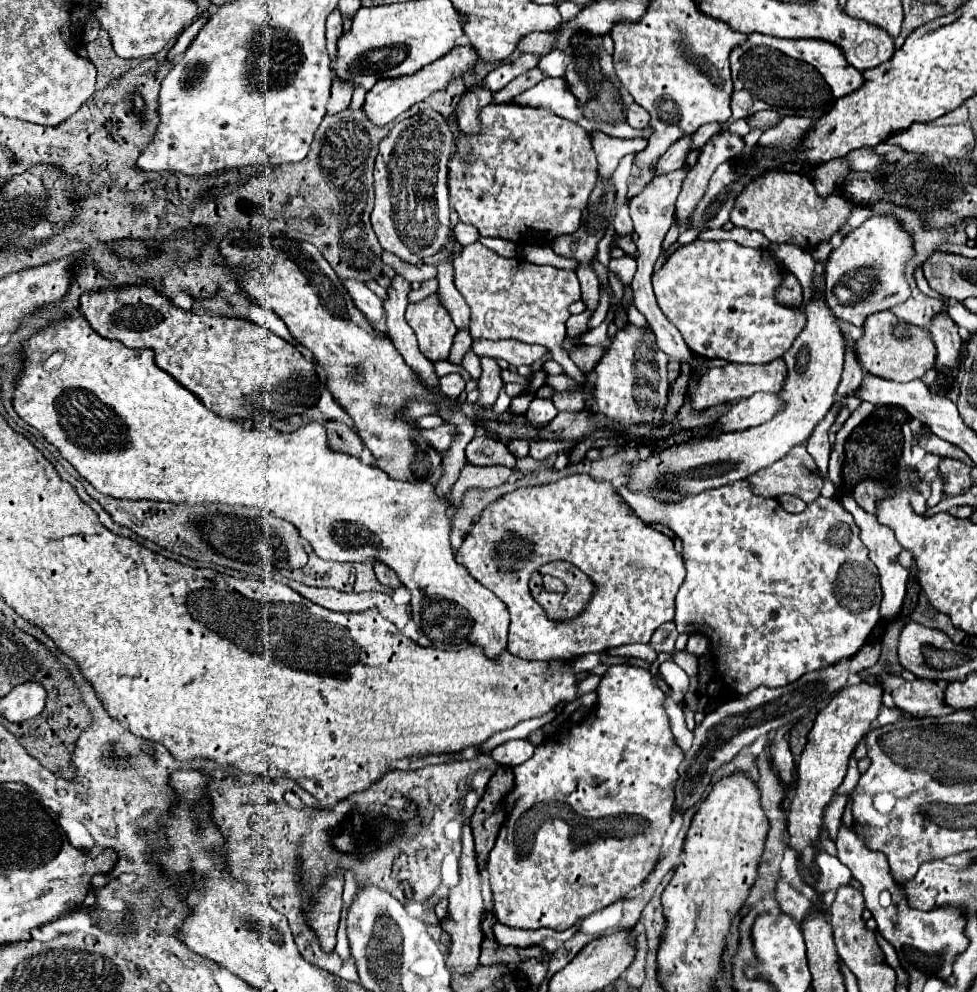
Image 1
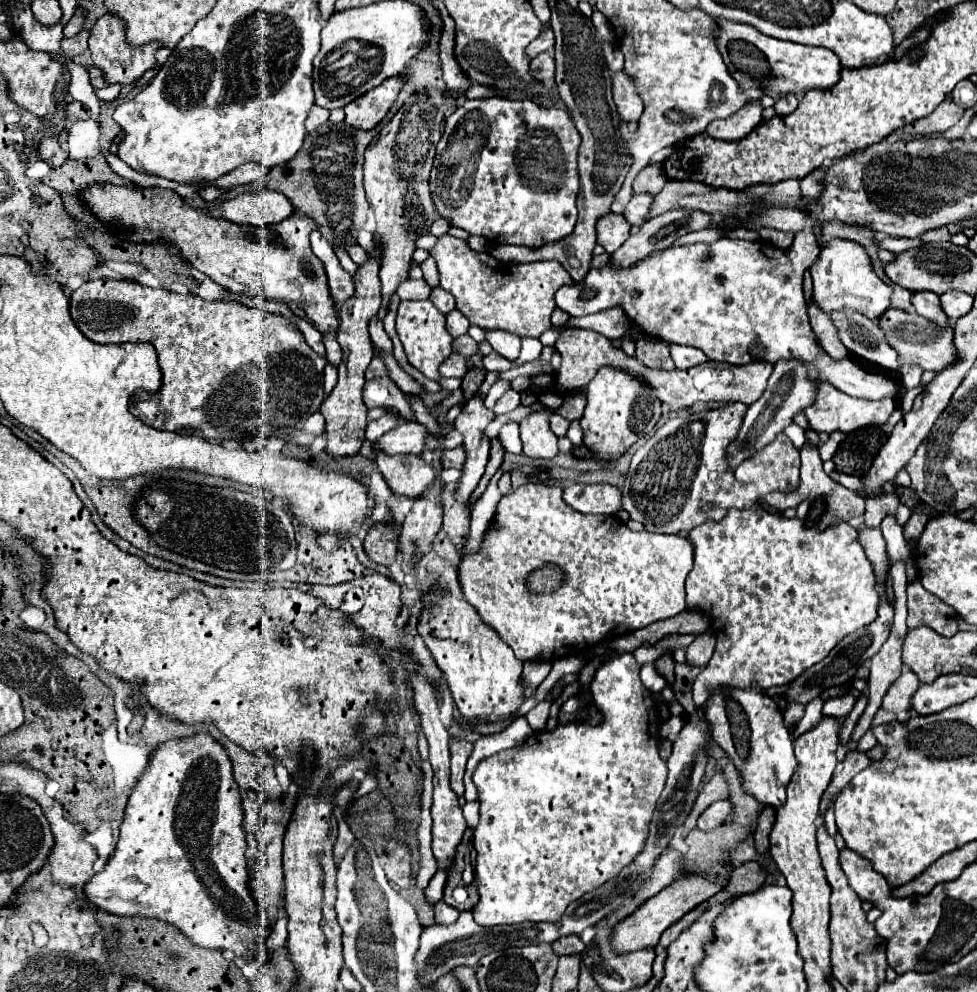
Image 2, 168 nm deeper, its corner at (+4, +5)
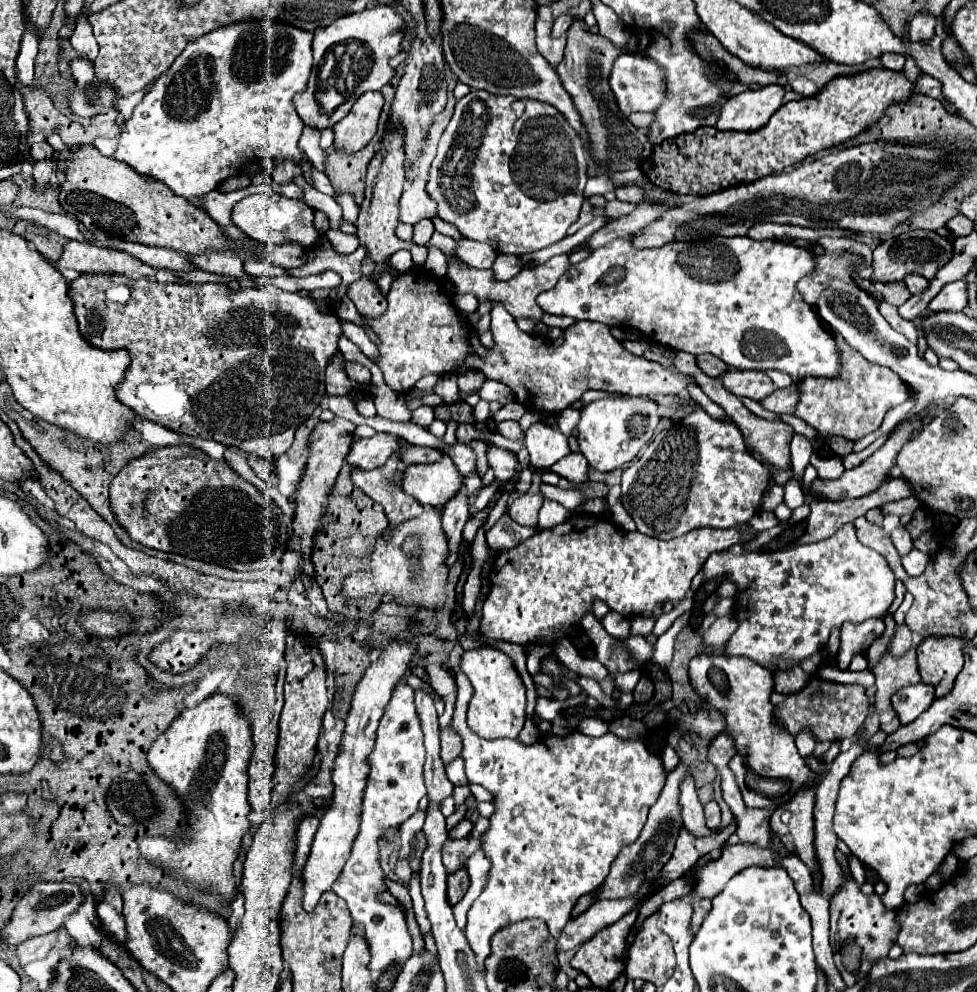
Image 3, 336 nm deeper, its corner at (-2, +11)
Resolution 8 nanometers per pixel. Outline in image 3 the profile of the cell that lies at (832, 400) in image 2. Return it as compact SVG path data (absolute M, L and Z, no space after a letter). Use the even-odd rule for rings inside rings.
M835 330L829 332L837 342L841 362L848 365L848 370L835 378L807 376L807 380L801 380L799 402L793 416L813 426L821 438L843 436L847 440L859 440L861 436L879 430L883 416L889 408L903 404L907 400L907 386L889 368L873 364L859 356L859 352L847 346L847 342Z

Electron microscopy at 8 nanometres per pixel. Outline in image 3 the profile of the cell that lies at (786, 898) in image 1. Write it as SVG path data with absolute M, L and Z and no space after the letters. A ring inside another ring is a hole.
M685 776L685 780L681 780L679 806L681 806L681 812L683 812L683 824L685 824L685 828L691 834L695 834L695 836L709 836L709 834L713 834L705 826L703 804L697 798L697 790L695 790L695 784L693 784L693 776Z

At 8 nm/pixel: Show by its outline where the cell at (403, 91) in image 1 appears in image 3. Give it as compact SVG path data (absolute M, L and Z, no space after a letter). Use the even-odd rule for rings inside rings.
M365 92L353 104L349 116L333 126L333 148L343 154L355 154L365 148L377 132L377 120L383 108L381 92Z

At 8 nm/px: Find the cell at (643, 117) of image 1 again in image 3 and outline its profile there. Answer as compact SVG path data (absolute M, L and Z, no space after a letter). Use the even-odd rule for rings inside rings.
M643 52L621 54L613 64L609 84L611 84L611 90L615 94L615 102L617 102L619 110L623 112L623 116L629 116L633 112L655 112L655 108L659 108L659 104L663 104L663 96L667 94L663 68L659 68Z

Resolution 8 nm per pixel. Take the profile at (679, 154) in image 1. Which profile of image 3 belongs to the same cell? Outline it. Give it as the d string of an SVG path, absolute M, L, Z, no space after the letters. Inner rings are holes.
M627 186L627 188L617 188L615 190L615 196L617 200L621 202L633 202L633 204L639 204L643 200L643 190L639 186Z

